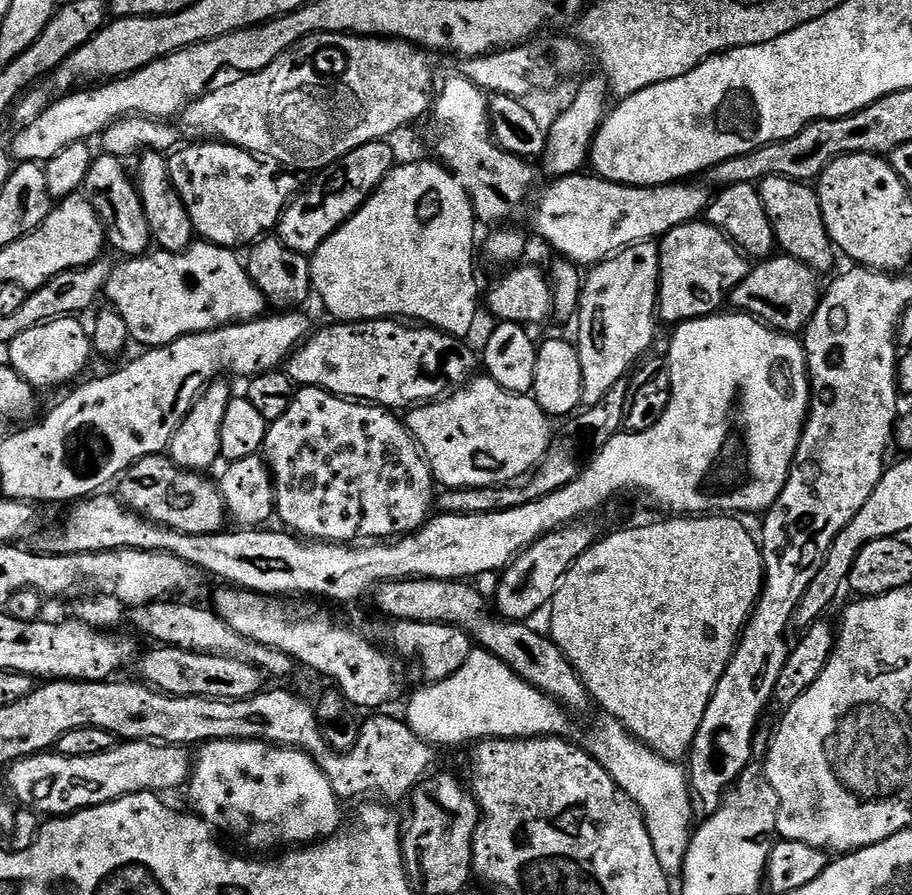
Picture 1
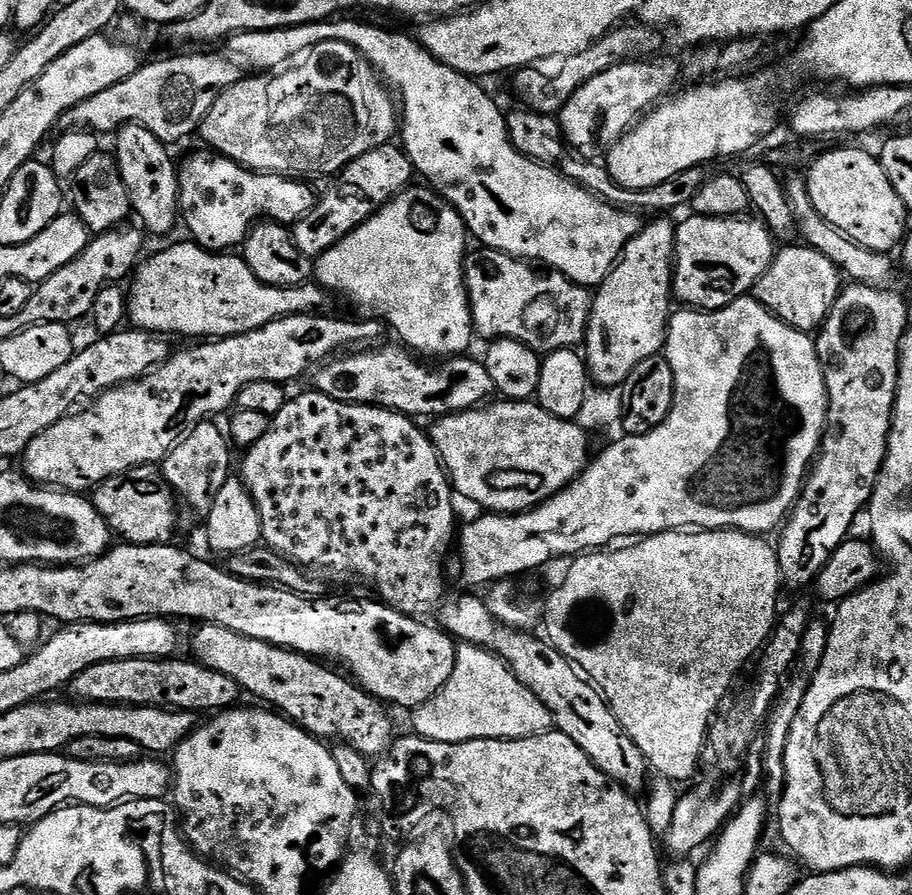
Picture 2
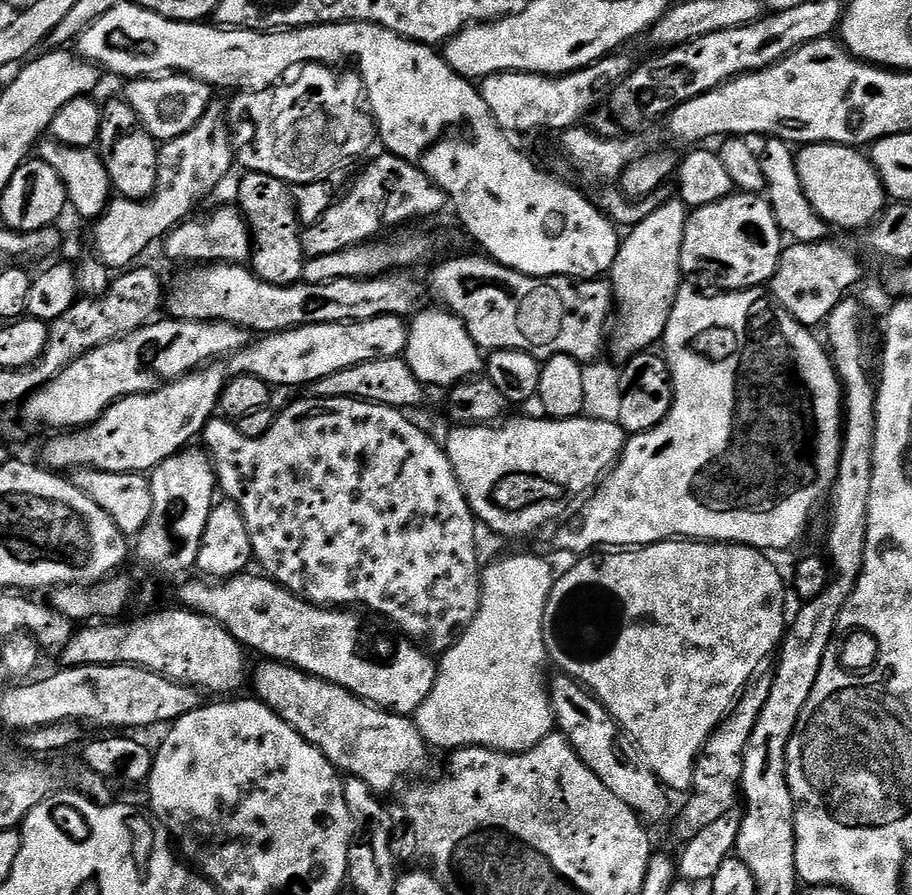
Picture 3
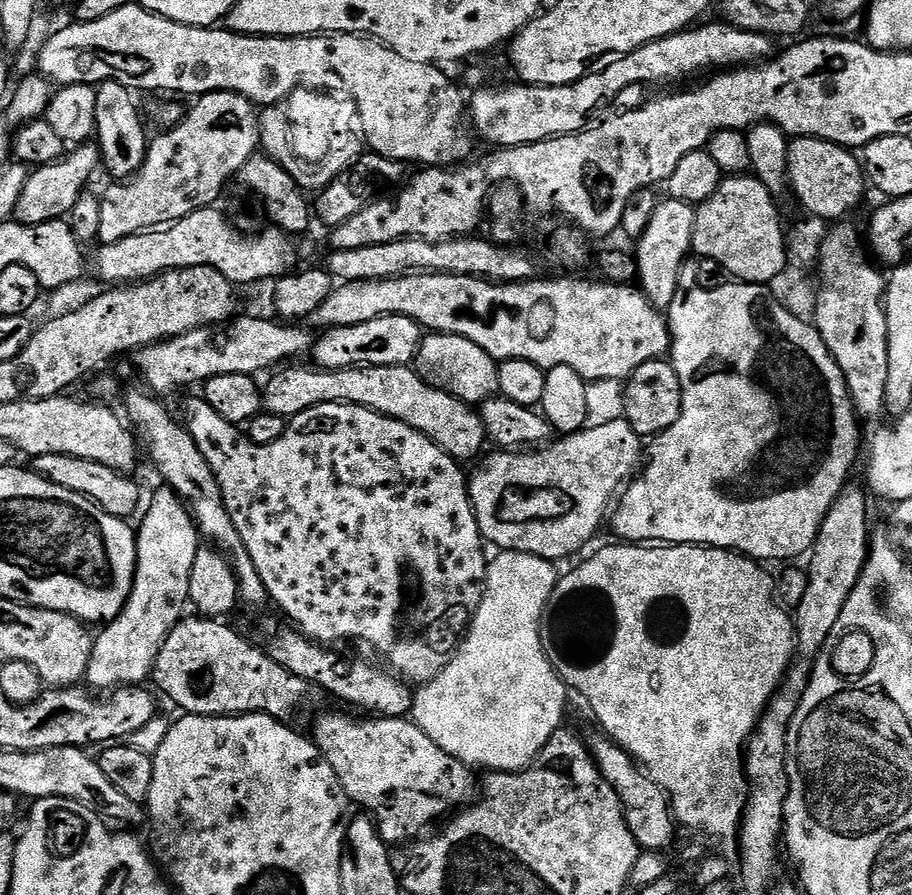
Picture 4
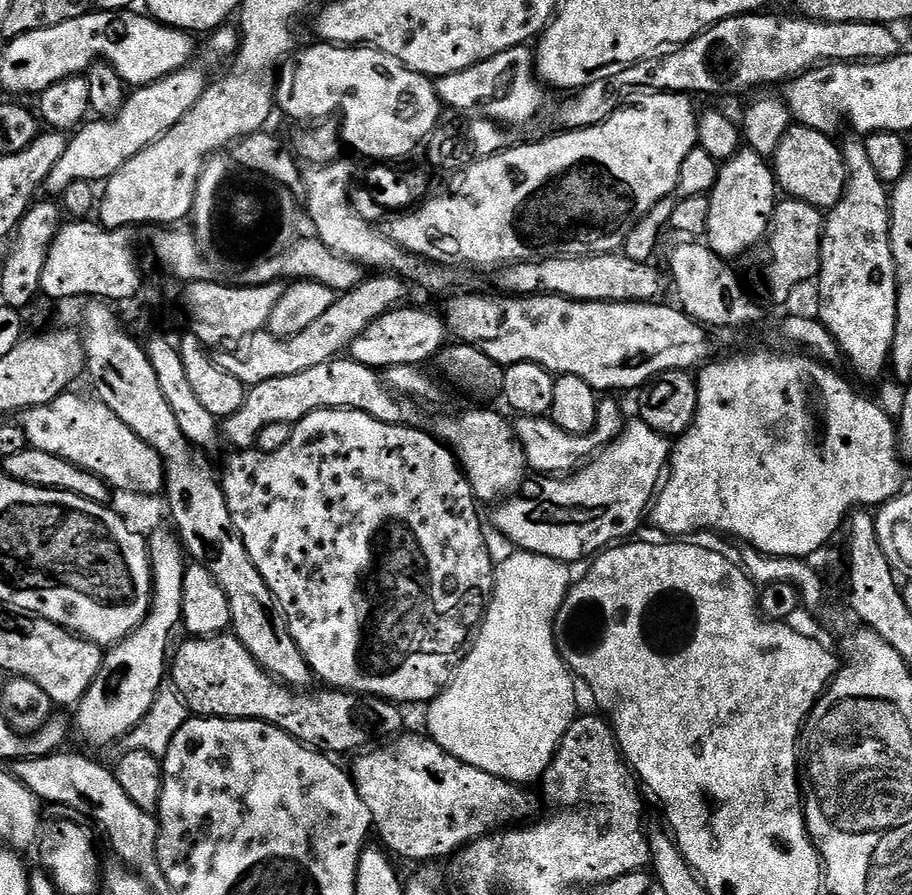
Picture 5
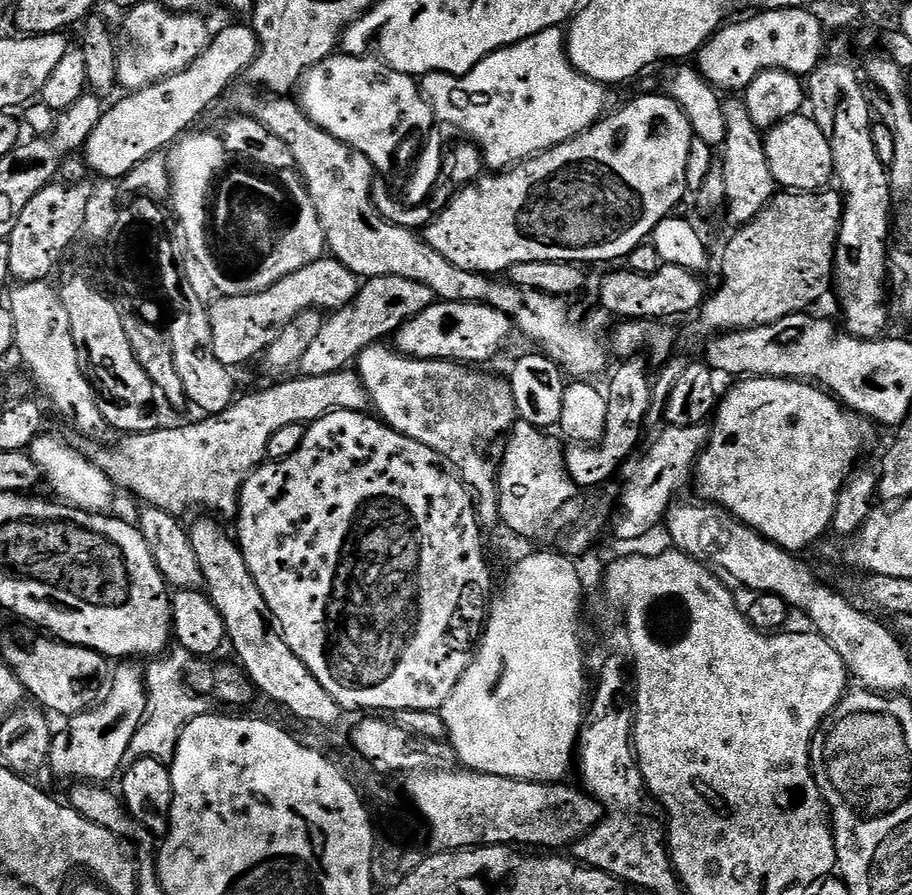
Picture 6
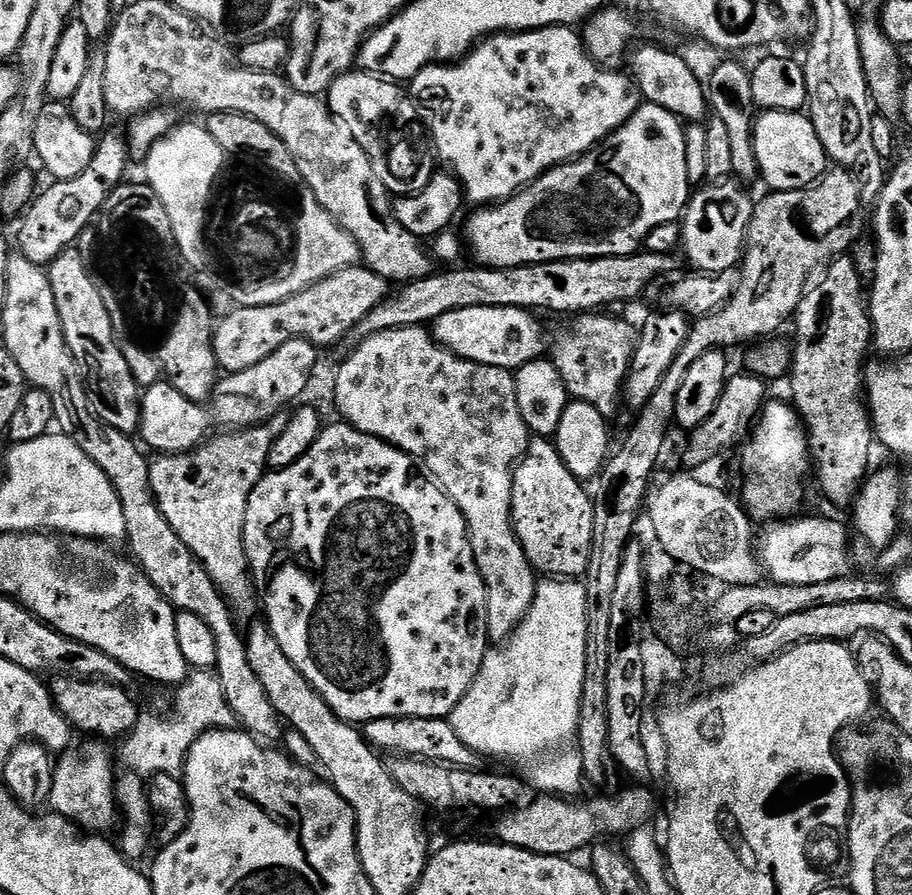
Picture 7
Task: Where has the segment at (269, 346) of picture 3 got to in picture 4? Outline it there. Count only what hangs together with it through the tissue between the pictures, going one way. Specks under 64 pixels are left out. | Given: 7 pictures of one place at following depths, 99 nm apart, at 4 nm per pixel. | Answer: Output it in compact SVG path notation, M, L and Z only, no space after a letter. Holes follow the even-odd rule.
M383 316L374 318L370 322L362 322L358 326L345 328L330 328L324 336L315 341L315 367L321 370L335 370L338 368L377 368L378 366L408 366L417 359L422 329L410 318L405 316Z

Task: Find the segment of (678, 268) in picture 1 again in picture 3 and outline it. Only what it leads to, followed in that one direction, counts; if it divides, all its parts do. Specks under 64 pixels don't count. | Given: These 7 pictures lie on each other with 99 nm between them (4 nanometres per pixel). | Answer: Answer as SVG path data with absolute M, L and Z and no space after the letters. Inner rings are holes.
M737 191L735 194L722 198L710 206L691 209L688 221L682 234L681 273L692 276L709 276L716 280L717 289L724 292L745 292L748 288L759 288L771 281L776 273L780 256L786 247L778 222L763 195Z

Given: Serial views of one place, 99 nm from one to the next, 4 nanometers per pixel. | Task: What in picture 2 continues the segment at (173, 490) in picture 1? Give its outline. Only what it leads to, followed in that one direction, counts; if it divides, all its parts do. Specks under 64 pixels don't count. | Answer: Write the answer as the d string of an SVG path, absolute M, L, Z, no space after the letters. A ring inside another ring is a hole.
M141 466L130 468L127 472L111 476L109 480L103 480L97 484L90 496L92 505L98 510L98 514L109 526L113 533L121 537L121 541L129 544L166 544L173 539L176 532L176 508L178 509L178 497L168 483L164 480L163 471L156 466Z

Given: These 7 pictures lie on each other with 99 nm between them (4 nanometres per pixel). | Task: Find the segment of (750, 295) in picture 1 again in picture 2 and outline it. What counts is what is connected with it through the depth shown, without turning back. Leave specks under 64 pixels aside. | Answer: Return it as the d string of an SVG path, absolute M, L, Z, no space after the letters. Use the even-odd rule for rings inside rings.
M807 246L799 247L784 248L781 252L779 249L773 255L772 265L758 278L754 299L790 327L812 334L823 324L841 294L842 273L826 254L818 254L818 250Z

